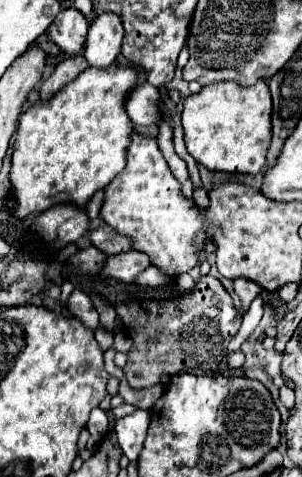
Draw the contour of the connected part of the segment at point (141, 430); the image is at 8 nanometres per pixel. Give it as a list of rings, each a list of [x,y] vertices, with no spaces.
[[[136,409],[132,415],[122,417],[114,423],[114,433],[116,433],[118,445],[130,461],[136,461],[138,453],[142,451],[148,423],[150,423],[150,413],[144,409]]]

